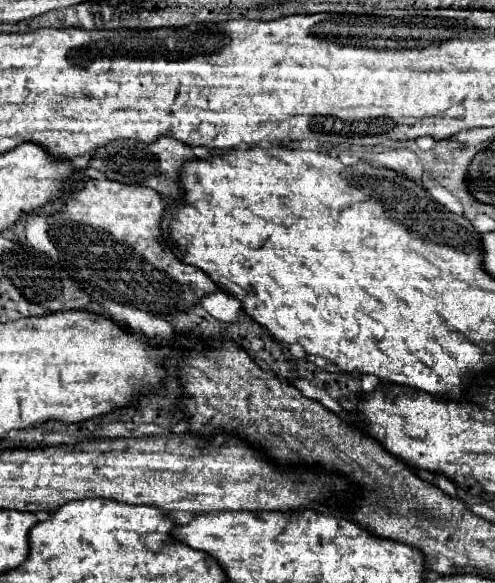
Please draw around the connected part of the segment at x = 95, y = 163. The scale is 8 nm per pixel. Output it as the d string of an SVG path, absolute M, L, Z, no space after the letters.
M158 137L154 143L140 143L140 141L132 141L132 139L120 139L120 141L112 141L100 149L96 149L90 155L88 161L88 169L94 169L98 173L102 173L106 179L114 179L118 183L126 183L126 185L144 185L150 187L154 191L158 191L164 199L178 199L182 189L178 185L178 173L180 173L180 165L184 165L186 159L194 159L192 151L188 149L188 145L172 139L172 137Z

